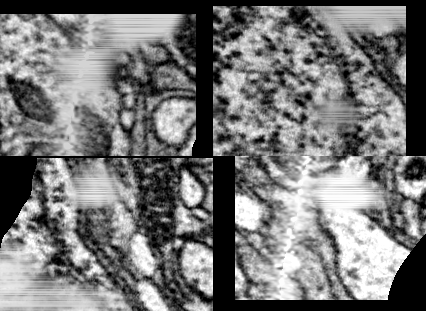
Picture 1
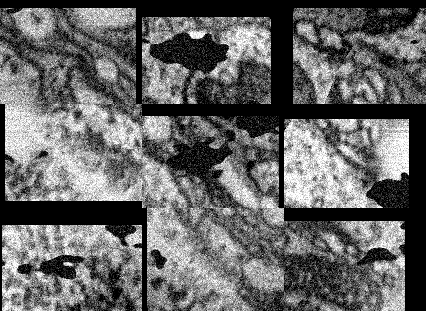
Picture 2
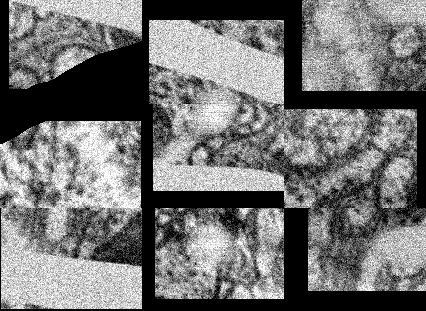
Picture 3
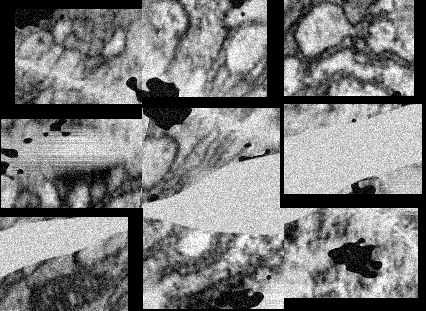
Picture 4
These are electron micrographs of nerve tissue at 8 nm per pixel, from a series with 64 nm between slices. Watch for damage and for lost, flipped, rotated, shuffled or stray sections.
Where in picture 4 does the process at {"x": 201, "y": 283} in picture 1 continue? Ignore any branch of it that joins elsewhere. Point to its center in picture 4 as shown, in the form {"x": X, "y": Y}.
{"x": 146, "y": 164}

